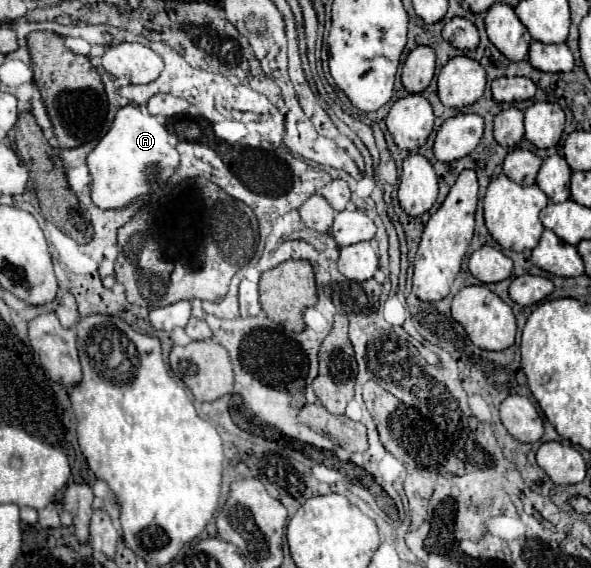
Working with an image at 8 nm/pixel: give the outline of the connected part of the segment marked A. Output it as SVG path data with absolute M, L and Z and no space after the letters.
M138 105L122 107L110 131L100 139L96 149L88 155L88 169L92 175L92 201L100 209L126 207L138 195L150 195L162 187L178 169L180 155L168 143L166 127Z

